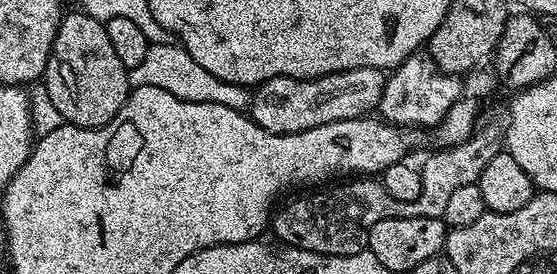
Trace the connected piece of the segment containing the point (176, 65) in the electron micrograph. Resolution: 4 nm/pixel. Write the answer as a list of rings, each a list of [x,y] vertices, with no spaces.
[[[177,43],[151,45],[148,55],[144,55],[144,60],[128,72],[130,84],[134,87],[160,87],[160,91],[168,91],[168,95],[185,101],[220,103],[220,107],[229,109],[246,111],[250,107],[252,93],[247,86],[216,79],[216,75],[204,71],[204,67],[200,67],[200,63],[196,63],[196,59],[192,59],[192,55],[188,55],[188,51]]]

